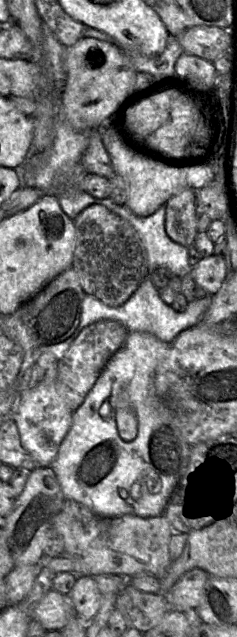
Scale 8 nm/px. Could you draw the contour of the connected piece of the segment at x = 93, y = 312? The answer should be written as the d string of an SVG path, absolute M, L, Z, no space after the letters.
M145 278L129 299L118 307L107 306L97 298L86 294L82 302L80 322L73 334L60 343L39 346L25 352L20 366L20 373L24 373L29 367L34 365L38 358L46 352L52 353L57 360L60 360L66 354L80 332L88 325L100 320L114 320L123 324L129 331L149 333L156 336L161 341L171 343L183 331L202 323L211 302L212 296L207 295L206 297L197 298L188 302L185 311L177 312L162 300L159 289L149 278Z

